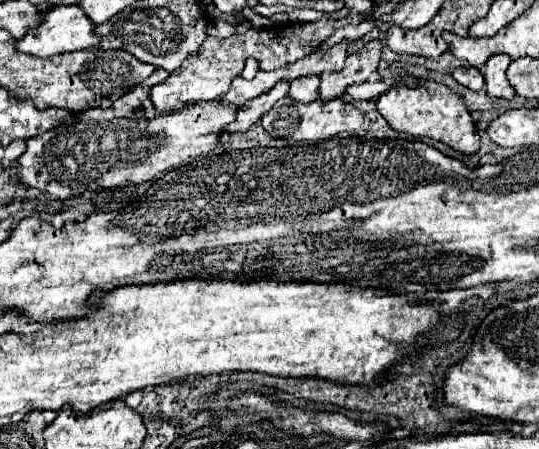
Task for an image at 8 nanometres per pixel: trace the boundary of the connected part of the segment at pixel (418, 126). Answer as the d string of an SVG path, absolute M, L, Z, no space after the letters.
M420 79L418 87L414 89L408 87L406 83L392 85L390 91L378 97L376 109L390 123L392 129L408 133L412 137L438 139L466 155L476 153L480 147L480 135L476 131L474 121L470 119L470 113L466 113L464 99L450 87L436 83L432 79Z

